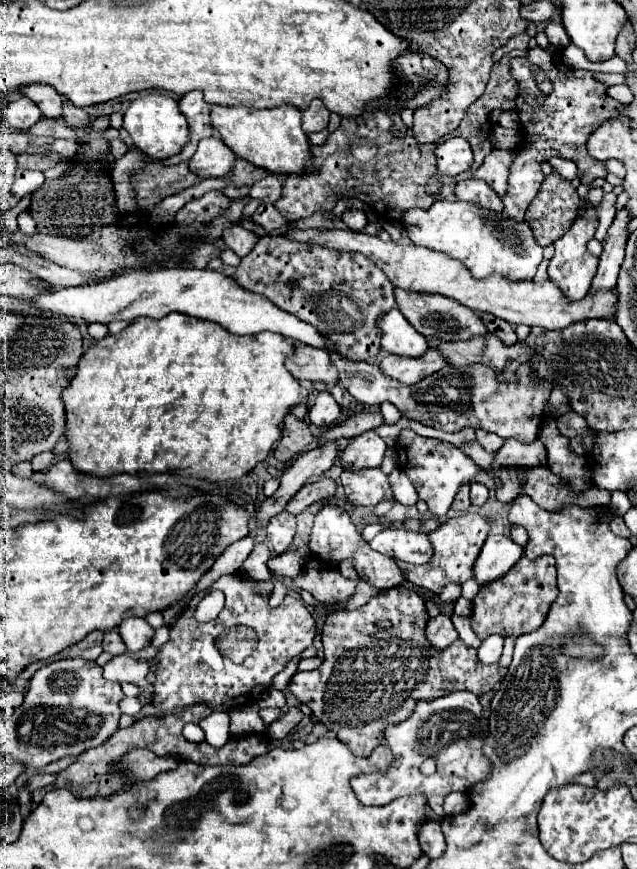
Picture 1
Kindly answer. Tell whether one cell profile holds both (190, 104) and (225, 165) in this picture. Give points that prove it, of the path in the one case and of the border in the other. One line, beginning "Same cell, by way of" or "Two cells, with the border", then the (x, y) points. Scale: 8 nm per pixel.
Two cells, with the border (189, 162), (196, 153), (201, 139), (206, 139), (216, 134)

